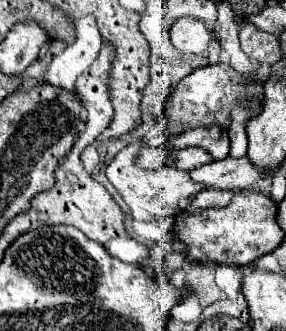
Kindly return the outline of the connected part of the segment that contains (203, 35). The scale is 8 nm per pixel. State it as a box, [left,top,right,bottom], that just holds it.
[171,18,219,54]

